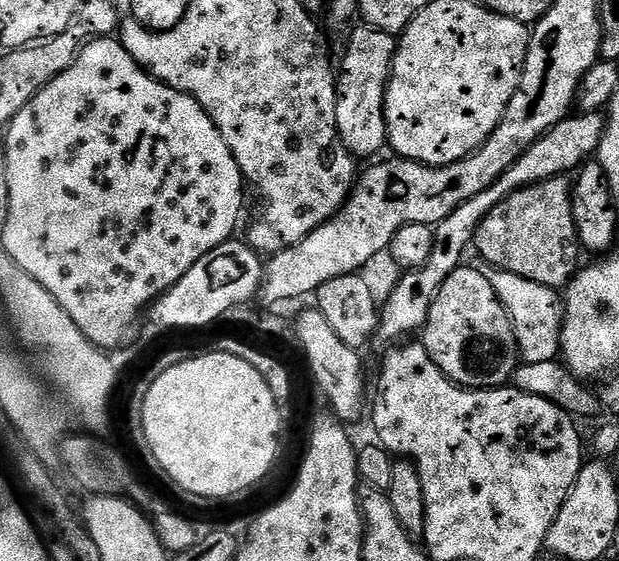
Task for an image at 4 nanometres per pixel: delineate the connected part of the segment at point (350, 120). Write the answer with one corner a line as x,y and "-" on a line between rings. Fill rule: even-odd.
359,24
350,34
346,55
340,58
340,73
337,75
338,131
355,159
370,158
388,146
386,137
386,89
390,83
390,70
398,51
398,38
378,30
375,26

